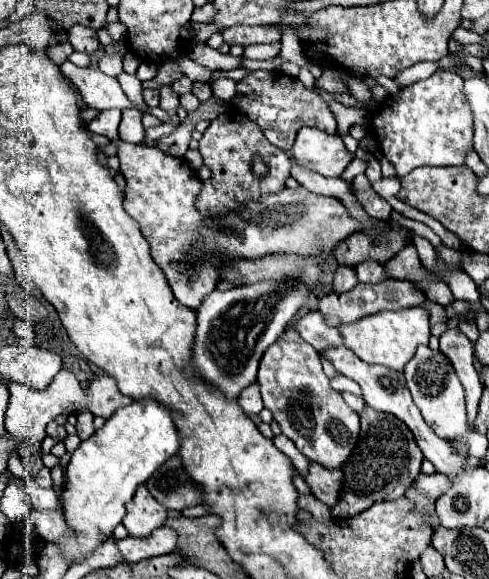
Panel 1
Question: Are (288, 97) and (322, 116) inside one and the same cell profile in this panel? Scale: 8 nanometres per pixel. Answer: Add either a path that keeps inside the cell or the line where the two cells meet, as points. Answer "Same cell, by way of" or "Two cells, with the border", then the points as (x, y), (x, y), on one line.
Same cell, by way of (302, 105)

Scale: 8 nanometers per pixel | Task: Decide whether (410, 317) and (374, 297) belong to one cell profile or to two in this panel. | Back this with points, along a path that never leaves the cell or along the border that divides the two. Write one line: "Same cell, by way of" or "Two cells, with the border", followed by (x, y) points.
Two cells, with the border (339, 327), (343, 324), (360, 320), (365, 316), (382, 312), (383, 310), (395, 311), (410, 308), (411, 306), (422, 306)

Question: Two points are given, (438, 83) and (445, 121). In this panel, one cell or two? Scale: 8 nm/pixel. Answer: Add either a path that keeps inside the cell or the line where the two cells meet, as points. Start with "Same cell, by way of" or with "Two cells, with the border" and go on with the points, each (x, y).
Same cell, by way of (447, 100)

